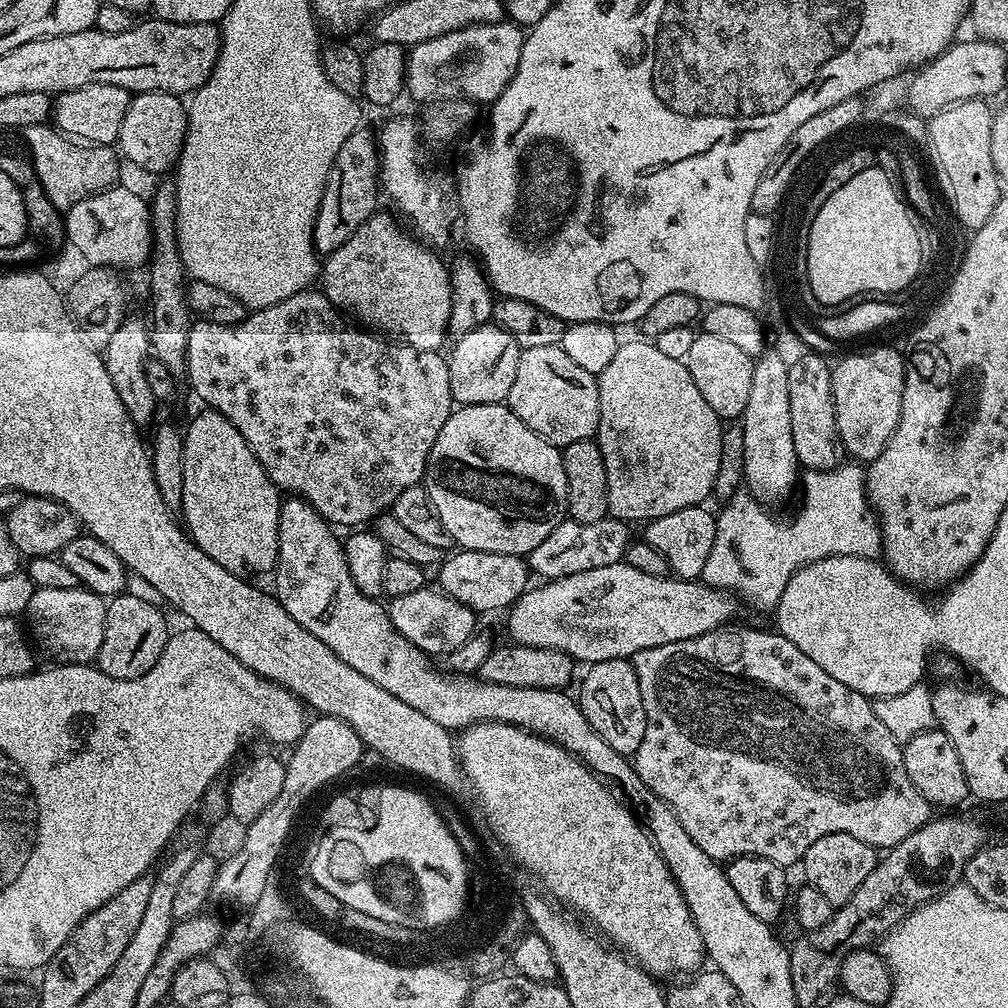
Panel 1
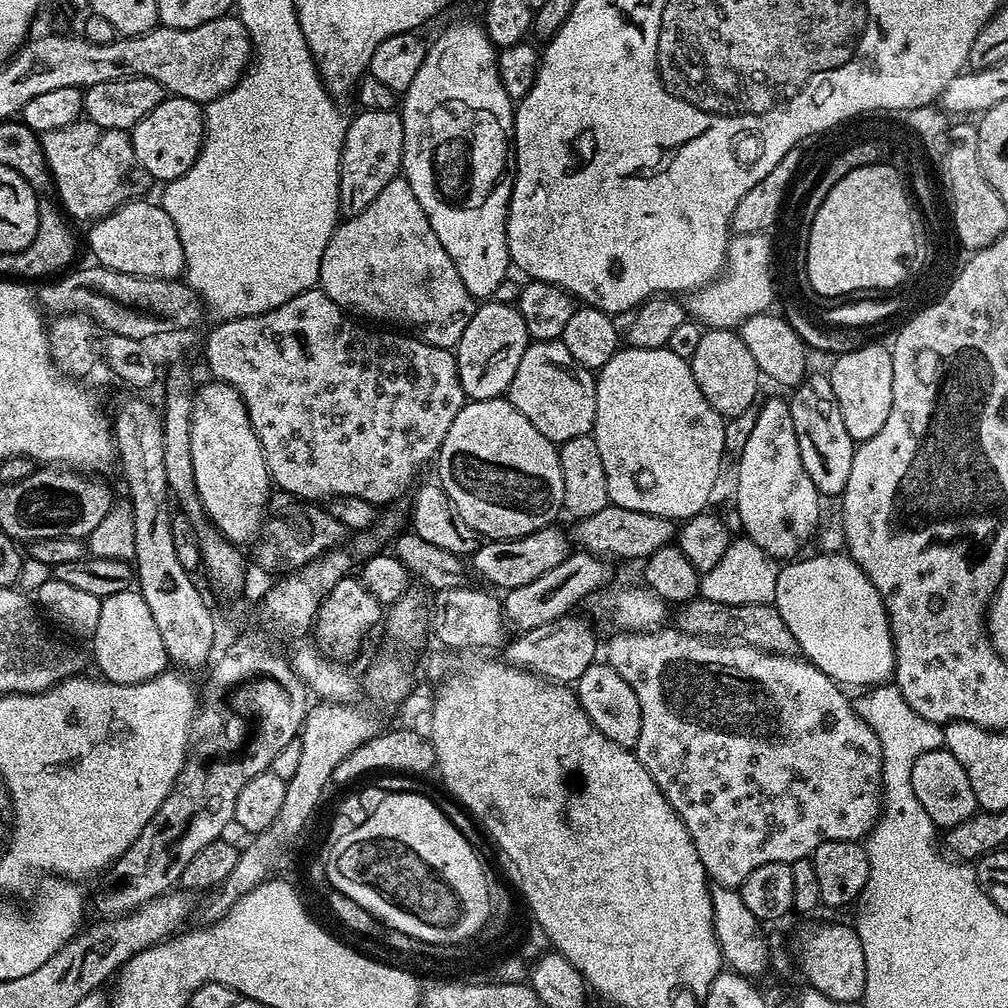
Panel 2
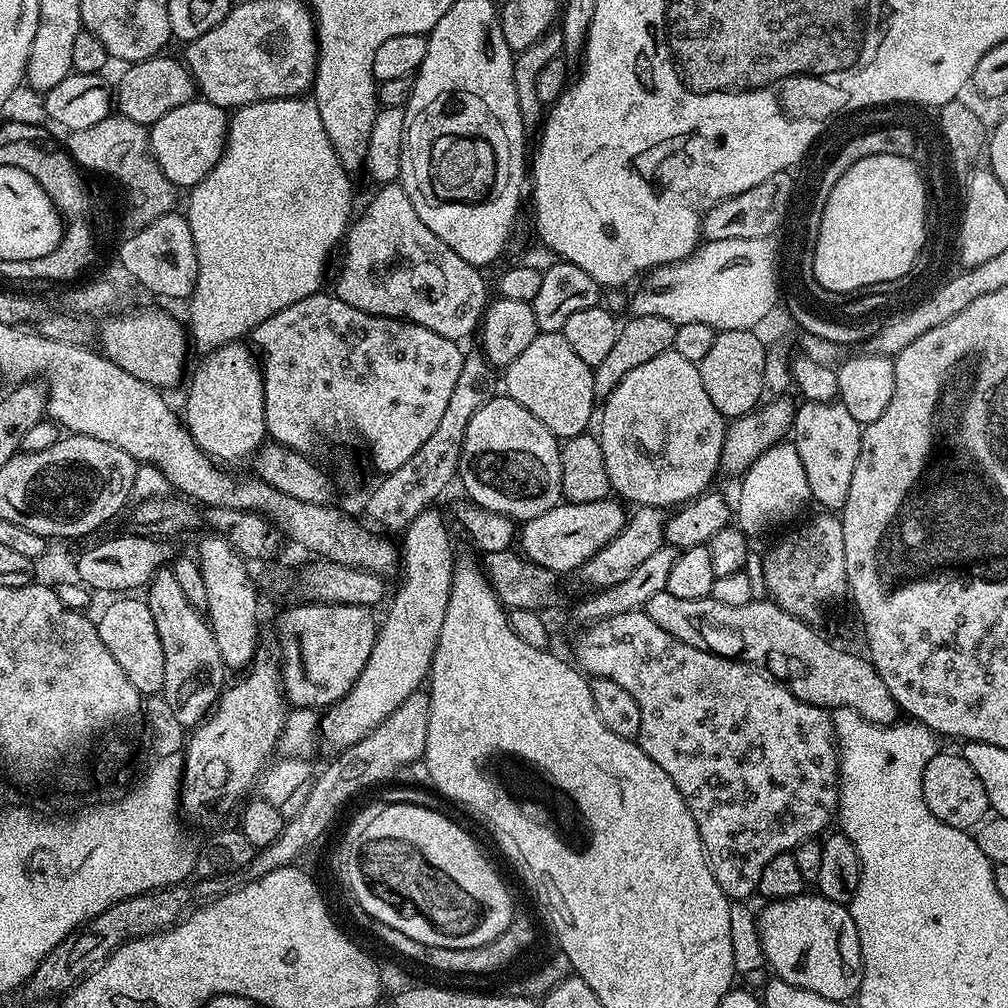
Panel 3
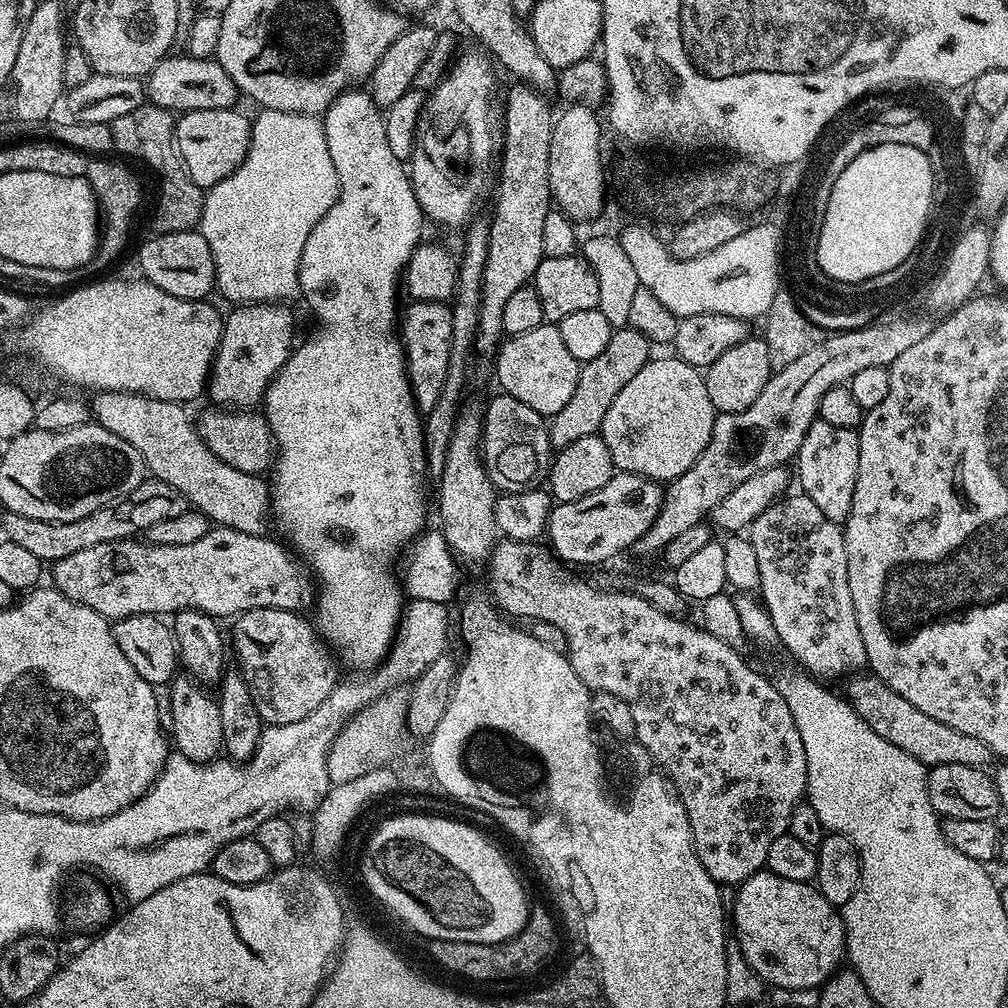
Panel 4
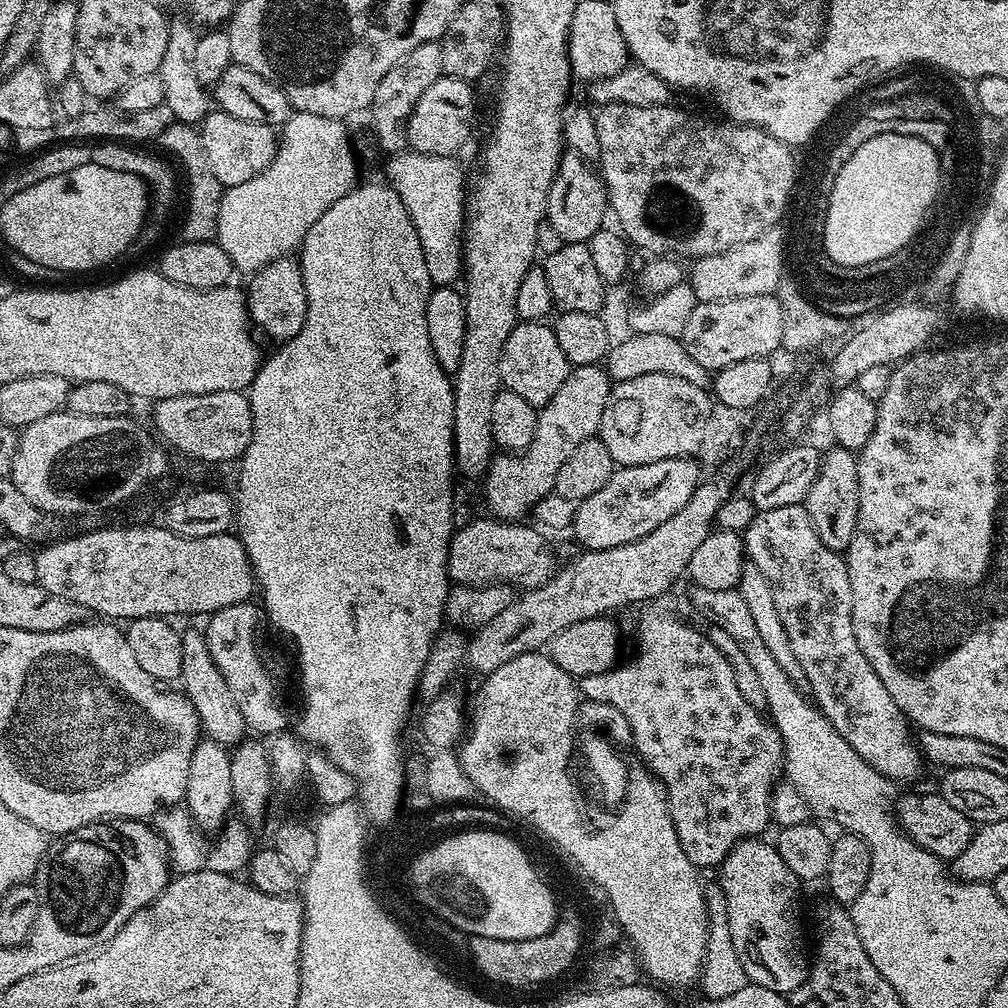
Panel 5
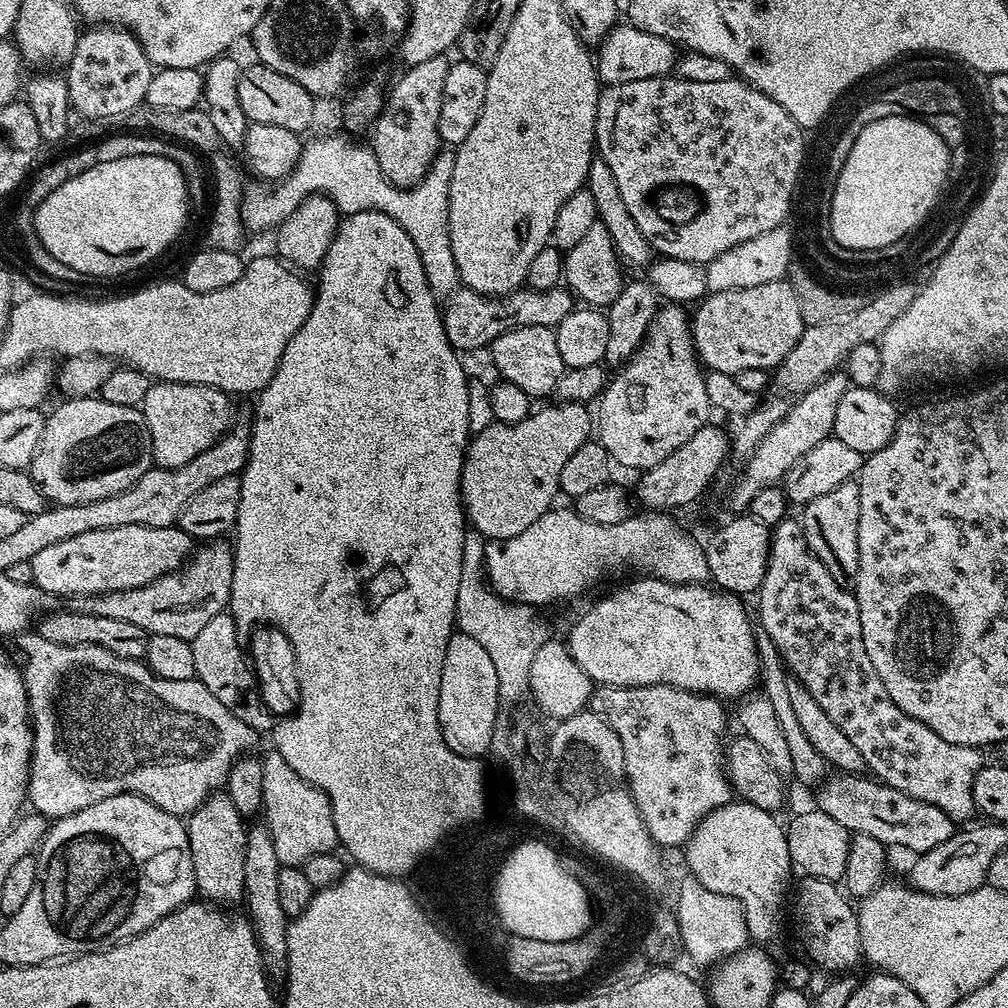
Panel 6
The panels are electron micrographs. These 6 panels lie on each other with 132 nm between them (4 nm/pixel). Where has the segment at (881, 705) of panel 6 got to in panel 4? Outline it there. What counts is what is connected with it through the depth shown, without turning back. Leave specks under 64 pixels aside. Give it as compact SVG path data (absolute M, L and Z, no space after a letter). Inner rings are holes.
M792 495L762 510L747 529L758 557L758 596L778 630L779 647L785 648L804 672L816 678L844 678L859 673L866 664L866 646L858 634L854 598L850 598L844 529L826 518L810 497Z

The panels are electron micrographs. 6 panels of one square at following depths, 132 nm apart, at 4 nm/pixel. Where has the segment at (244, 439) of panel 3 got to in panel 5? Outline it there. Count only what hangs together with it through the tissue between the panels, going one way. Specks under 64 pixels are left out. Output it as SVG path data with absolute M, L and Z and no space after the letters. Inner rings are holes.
M291 255L278 258L258 271L251 273L252 280L246 287L249 321L257 329L260 328L275 342L283 342L294 338L298 330L302 330L302 322L306 322L306 286L302 278L302 266L299 259Z

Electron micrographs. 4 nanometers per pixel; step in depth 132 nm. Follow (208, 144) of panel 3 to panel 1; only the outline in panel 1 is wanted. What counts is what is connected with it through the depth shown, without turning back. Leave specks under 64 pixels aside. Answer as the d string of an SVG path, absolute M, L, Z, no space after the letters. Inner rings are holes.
M137 92L129 99L118 137L118 152L144 172L164 172L179 161L188 129L186 104L174 92Z

